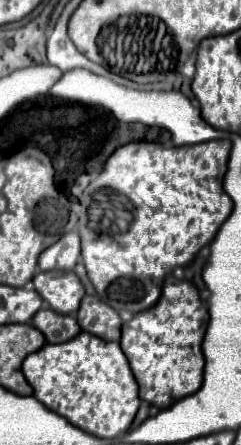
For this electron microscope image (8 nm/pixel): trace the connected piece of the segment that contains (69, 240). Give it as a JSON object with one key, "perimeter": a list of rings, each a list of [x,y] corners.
{"perimeter":[[[76,231],[62,235],[60,241],[44,249],[38,257],[40,271],[72,271],[80,257],[80,237]]]}

